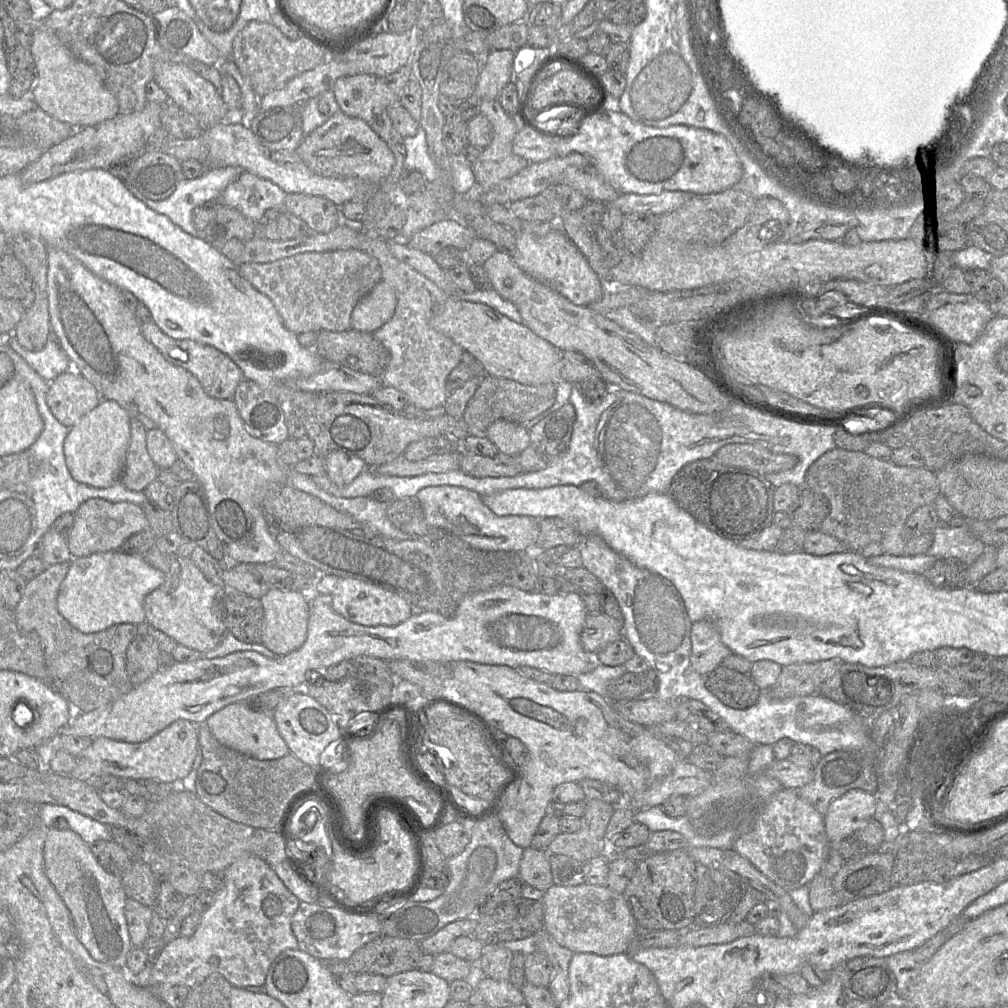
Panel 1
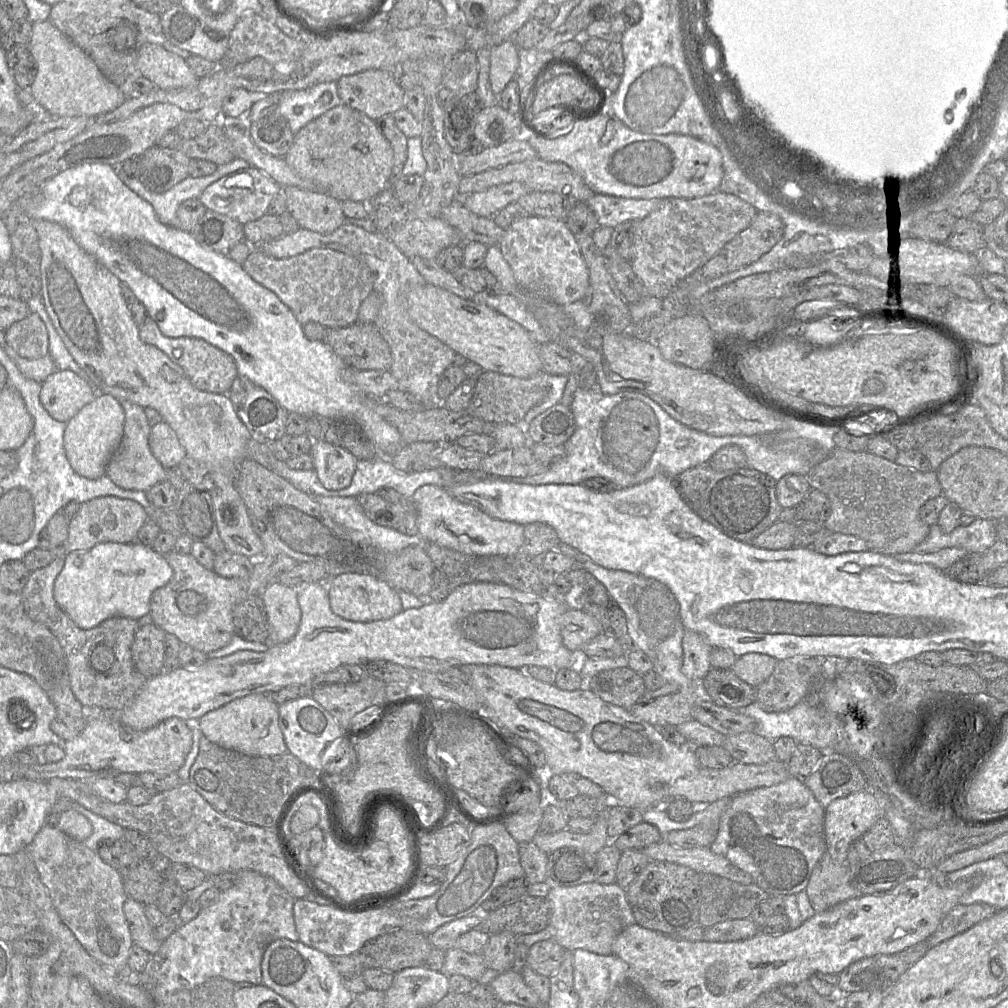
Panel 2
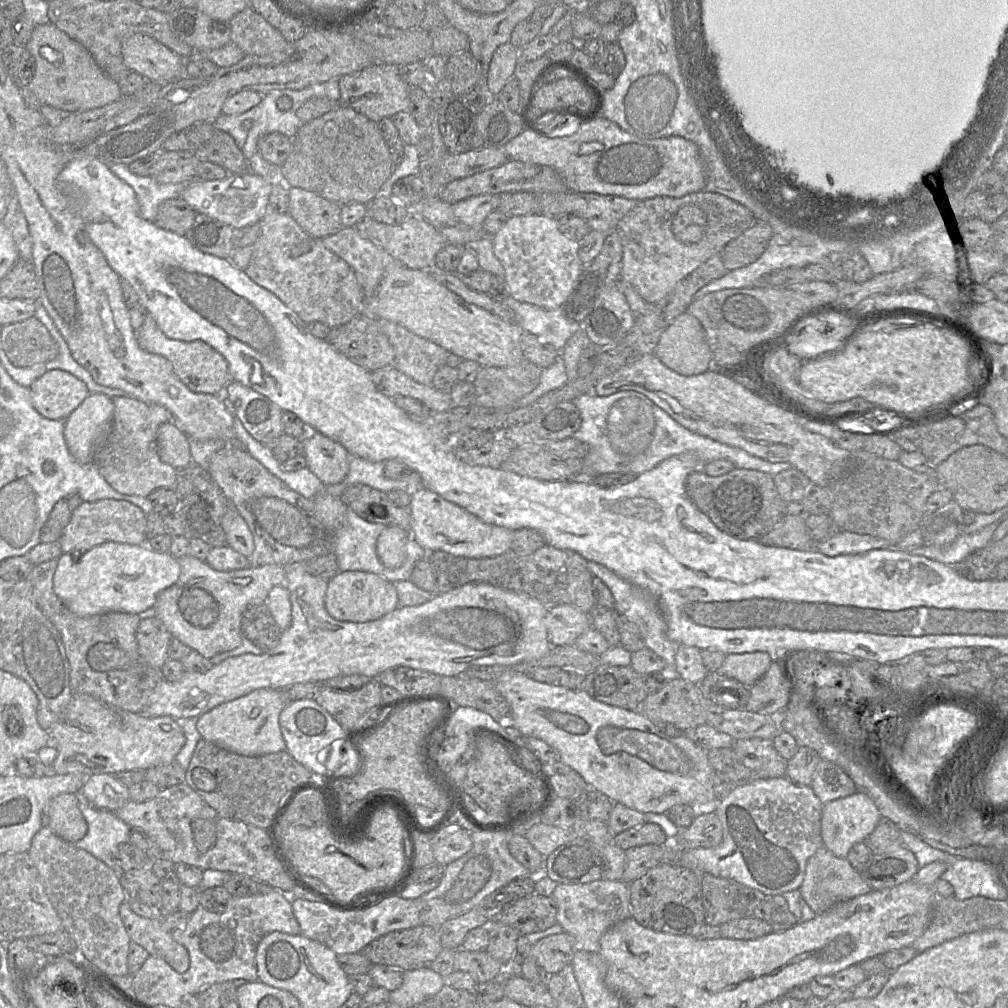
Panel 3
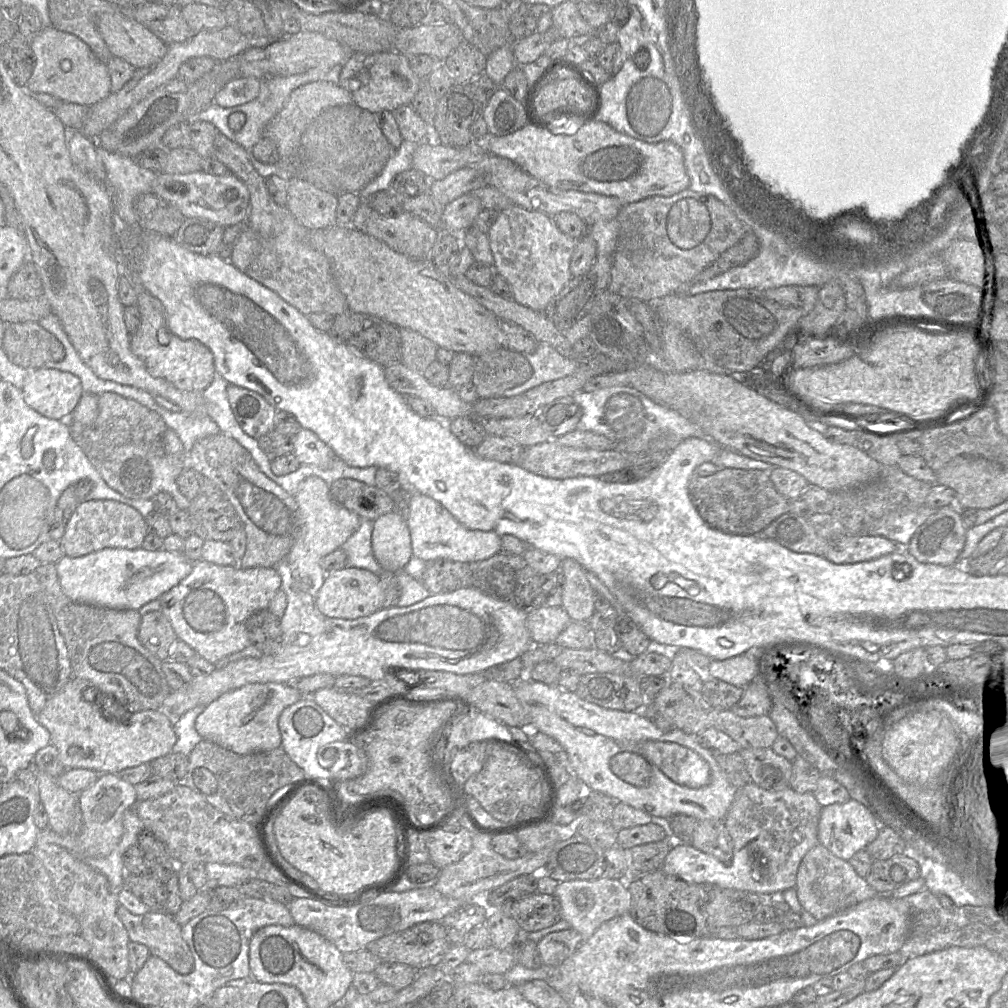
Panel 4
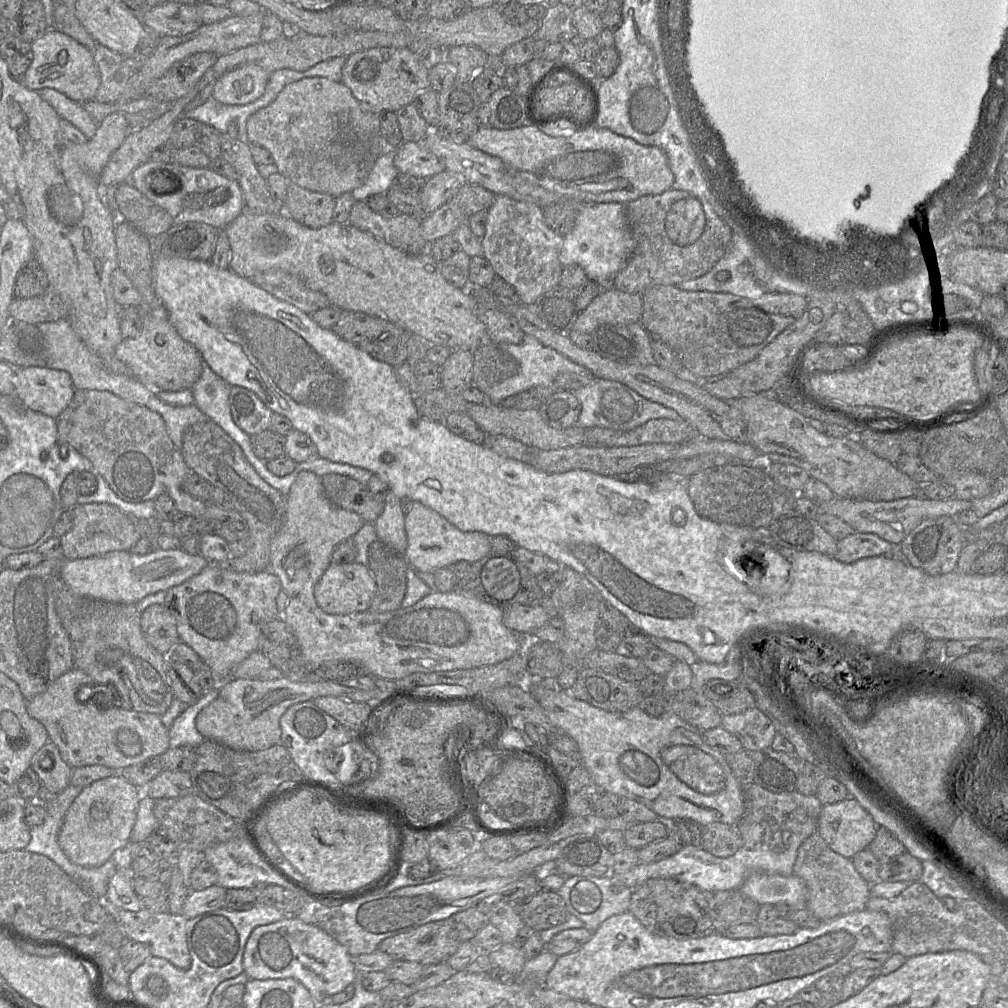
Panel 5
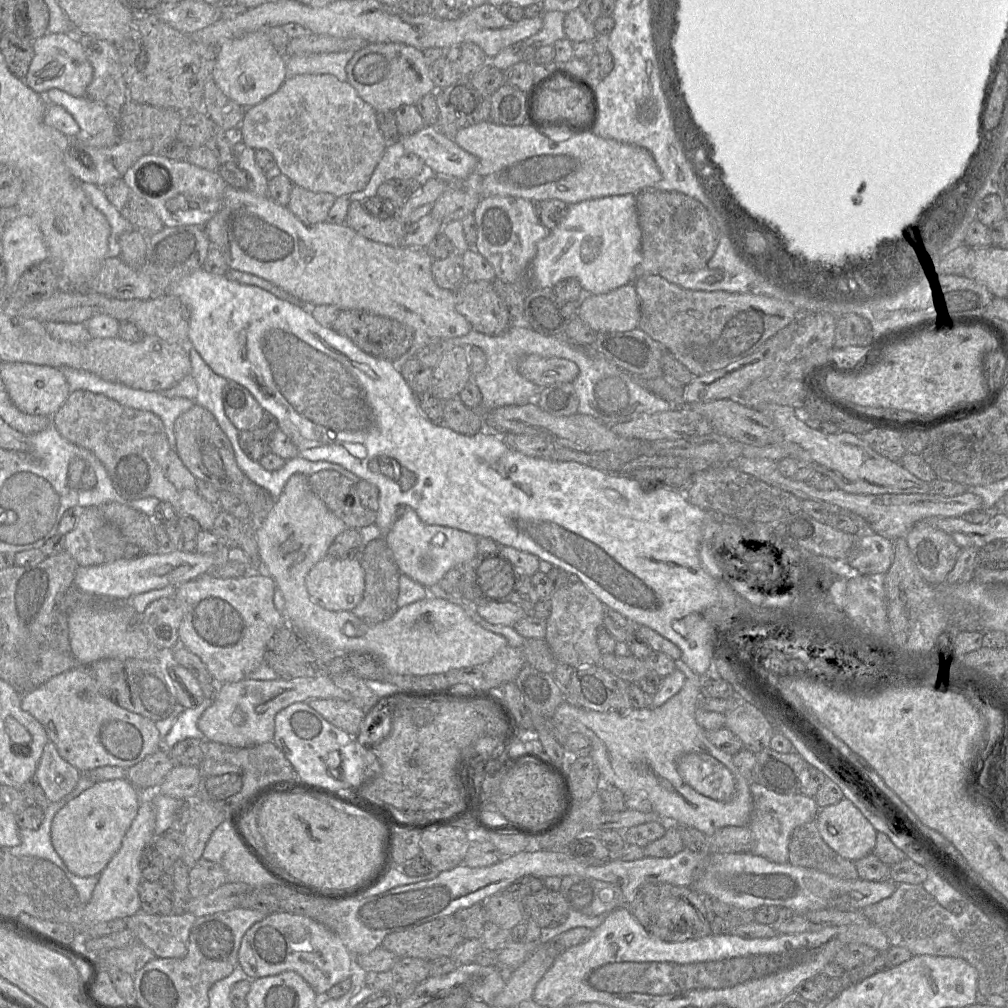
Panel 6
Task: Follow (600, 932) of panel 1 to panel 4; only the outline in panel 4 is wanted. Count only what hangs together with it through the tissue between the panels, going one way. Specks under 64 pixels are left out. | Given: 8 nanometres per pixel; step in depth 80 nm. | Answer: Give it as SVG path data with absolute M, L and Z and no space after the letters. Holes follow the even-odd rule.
M601 877L596 880L571 880L558 884L555 896L561 904L562 920L576 930L582 940L589 939L605 922L630 912L630 892L626 881Z

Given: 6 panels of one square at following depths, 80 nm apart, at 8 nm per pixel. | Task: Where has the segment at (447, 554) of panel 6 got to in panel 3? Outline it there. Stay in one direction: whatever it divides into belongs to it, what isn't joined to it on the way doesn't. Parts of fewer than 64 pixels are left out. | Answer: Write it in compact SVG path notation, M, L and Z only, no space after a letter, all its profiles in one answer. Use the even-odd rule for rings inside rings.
M419 487L411 492L411 537L427 553L443 551L465 558L494 557L511 550L514 531L486 524L464 508L445 500L439 494Z

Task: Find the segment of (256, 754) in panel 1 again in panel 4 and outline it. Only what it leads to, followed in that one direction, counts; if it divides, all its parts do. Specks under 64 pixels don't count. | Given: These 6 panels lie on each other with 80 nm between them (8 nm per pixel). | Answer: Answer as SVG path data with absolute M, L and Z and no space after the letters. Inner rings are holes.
M252 683L222 694L205 707L195 721L200 736L240 755L272 750L281 746L279 716L302 694L293 684Z

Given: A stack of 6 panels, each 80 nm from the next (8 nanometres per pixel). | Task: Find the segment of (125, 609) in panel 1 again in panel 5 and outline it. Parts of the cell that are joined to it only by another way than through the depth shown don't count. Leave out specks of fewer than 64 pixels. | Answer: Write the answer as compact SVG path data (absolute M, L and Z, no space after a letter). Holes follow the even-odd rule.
M153 550L146 555L131 551L113 551L102 556L65 560L61 578L80 596L113 603L135 604L147 595L180 585L210 565L201 554L191 555L184 550Z

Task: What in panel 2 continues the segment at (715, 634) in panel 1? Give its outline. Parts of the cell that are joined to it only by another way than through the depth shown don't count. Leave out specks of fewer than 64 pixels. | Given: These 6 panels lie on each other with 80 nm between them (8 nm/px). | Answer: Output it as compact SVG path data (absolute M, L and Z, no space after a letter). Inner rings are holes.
M686 631L682 641L682 673L692 681L701 681L710 671L713 648L698 633Z

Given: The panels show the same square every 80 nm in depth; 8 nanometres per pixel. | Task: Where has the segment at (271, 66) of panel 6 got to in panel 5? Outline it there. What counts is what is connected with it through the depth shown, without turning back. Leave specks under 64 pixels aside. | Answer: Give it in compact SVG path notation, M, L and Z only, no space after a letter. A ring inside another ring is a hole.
M245 64L223 74L216 82L212 97L226 105L245 105L265 91L271 73L255 64Z

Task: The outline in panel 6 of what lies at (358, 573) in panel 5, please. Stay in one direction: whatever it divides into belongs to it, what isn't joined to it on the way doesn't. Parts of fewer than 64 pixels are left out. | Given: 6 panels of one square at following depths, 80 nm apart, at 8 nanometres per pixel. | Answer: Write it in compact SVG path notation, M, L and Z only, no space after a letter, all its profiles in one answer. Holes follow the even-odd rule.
M325 556L308 572L305 585L311 600L330 611L352 611L362 600L365 573L356 558L338 559Z

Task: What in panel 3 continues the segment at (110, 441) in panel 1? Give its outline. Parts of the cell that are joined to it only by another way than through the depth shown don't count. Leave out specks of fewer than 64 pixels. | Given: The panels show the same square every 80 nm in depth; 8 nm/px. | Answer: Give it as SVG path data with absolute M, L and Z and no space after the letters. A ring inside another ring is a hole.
M90 393L65 420L67 447L80 464L93 462L96 448L110 430L114 408L113 398Z

